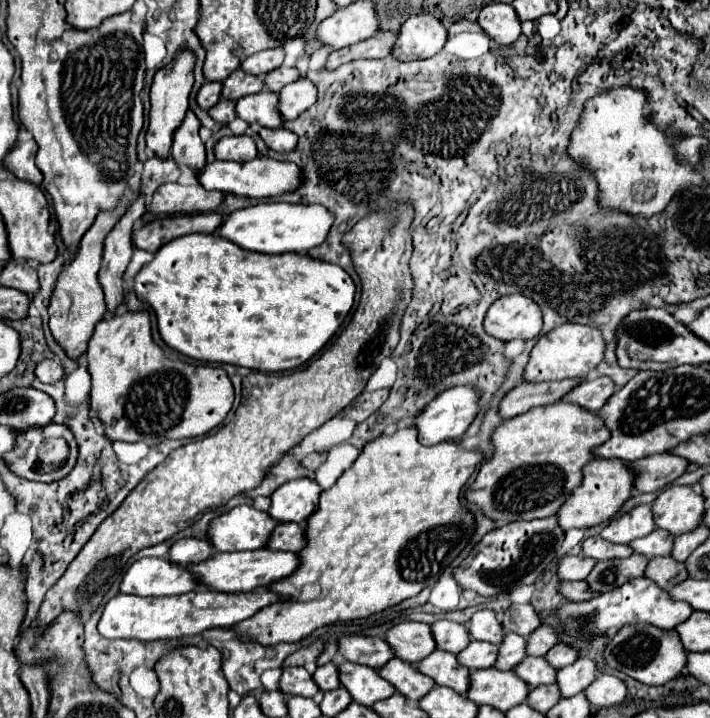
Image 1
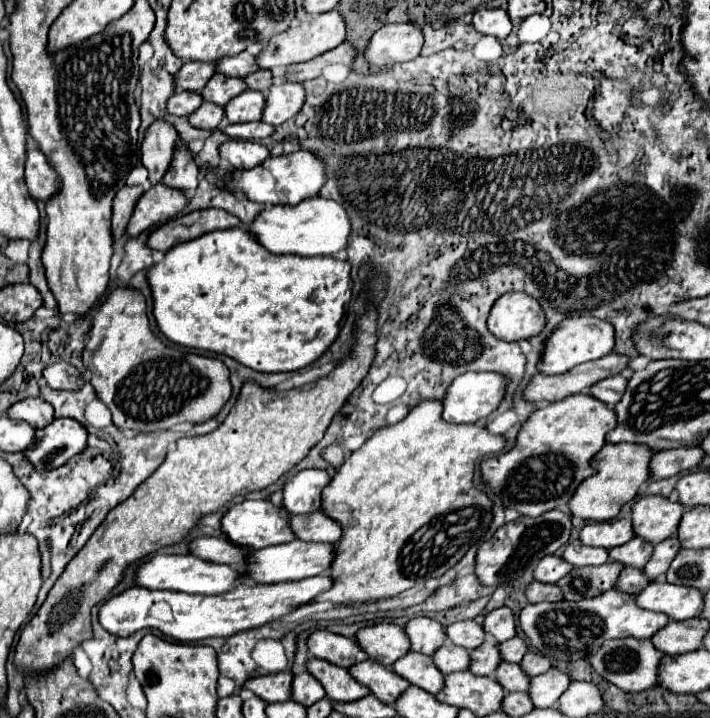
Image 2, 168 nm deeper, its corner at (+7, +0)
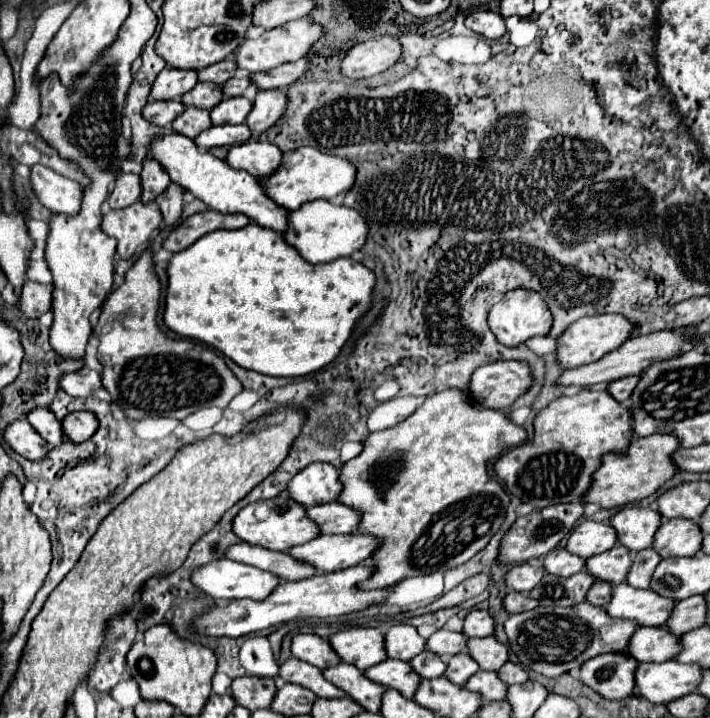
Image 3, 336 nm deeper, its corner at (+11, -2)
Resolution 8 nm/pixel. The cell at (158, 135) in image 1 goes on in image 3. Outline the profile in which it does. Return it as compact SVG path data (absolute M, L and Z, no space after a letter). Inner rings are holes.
M149 158L145 160L143 172L141 172L141 180L143 180L141 200L145 200L145 204L147 202L153 202L171 184L169 176L165 176L165 172L161 172L161 168L157 168L157 164L153 164L153 160L149 160Z

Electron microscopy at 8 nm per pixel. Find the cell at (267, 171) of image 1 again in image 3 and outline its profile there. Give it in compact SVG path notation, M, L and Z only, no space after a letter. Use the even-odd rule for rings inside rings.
M303 146L297 150L285 152L283 164L279 166L279 170L269 178L263 178L261 182L265 184L265 192L269 192L269 196L277 204L281 204L287 210L297 210L305 202L313 202L319 198L331 200L337 194L349 192L355 184L355 174L357 174L357 168L351 164L351 160L341 156L321 154L317 148Z

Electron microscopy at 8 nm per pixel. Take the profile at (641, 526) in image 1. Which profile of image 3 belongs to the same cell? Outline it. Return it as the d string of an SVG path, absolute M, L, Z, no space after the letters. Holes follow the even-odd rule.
M585 520L571 532L565 550L581 558L591 558L613 548L615 542L617 534L613 532L613 528L609 528L609 524Z

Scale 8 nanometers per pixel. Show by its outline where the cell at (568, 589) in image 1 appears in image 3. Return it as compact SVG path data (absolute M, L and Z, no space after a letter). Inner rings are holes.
M507 592L503 598L503 608L507 610L507 614L519 614L519 612L531 610L533 606L537 606L537 600L529 600L519 592Z

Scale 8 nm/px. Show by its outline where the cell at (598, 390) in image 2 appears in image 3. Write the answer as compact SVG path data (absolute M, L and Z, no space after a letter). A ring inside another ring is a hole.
M639 376L619 378L619 380L615 380L615 382L609 384L609 394L611 394L615 400L619 400L619 402L627 402L629 396L633 394L633 390L635 390L635 386L637 386L639 380L641 380Z

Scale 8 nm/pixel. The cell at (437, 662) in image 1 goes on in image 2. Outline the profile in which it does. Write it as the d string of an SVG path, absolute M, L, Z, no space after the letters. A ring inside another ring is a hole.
M421 652L405 654L399 662L393 664L393 670L413 686L419 686L431 694L439 694L445 684L445 676L441 674L441 670L437 670L433 658Z

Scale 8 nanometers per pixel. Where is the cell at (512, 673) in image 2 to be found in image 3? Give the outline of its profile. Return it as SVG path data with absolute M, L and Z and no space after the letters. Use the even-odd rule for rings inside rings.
M475 672L463 686L469 692L481 694L483 700L505 700L505 684L497 680L495 672Z

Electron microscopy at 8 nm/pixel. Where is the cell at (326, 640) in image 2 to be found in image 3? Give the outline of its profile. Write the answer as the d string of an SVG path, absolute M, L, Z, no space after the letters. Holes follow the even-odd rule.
M297 634L291 638L291 654L303 662L309 662L317 666L319 670L325 670L329 666L339 664L339 656L333 652L329 642L325 638L319 638L315 634Z

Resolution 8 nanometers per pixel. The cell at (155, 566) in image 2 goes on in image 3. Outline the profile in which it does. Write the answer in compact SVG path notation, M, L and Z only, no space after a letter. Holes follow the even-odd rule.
M217 560L209 566L197 568L197 572L193 572L193 582L197 584L197 588L217 600L265 600L277 588L279 578L249 564Z

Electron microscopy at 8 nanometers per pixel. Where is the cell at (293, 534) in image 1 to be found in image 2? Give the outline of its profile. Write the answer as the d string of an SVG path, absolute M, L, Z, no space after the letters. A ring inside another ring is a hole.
M313 512L305 516L291 516L293 534L303 542L331 542L341 538L341 528L337 522L327 518L323 512Z

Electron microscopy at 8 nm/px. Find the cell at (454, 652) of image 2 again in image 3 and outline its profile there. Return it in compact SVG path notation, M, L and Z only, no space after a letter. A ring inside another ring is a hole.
M429 650L417 654L409 664L421 678L429 678L429 680L439 678L445 672L445 660L441 656L433 656L433 652Z

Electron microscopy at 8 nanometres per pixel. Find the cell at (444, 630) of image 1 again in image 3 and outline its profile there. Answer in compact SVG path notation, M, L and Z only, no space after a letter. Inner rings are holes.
M395 624L385 632L387 658L409 662L423 650L425 650L425 640L409 624Z

